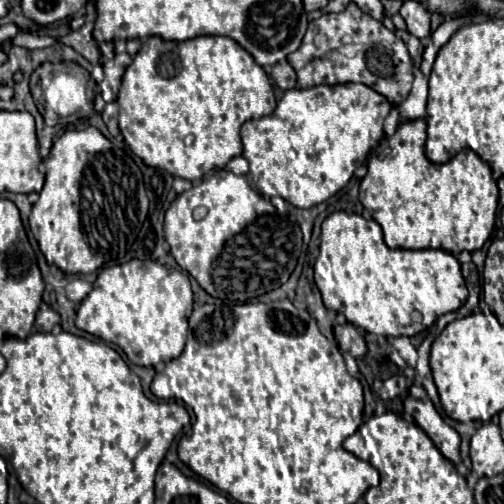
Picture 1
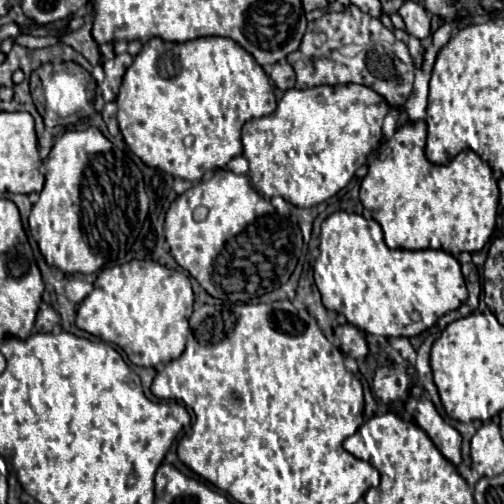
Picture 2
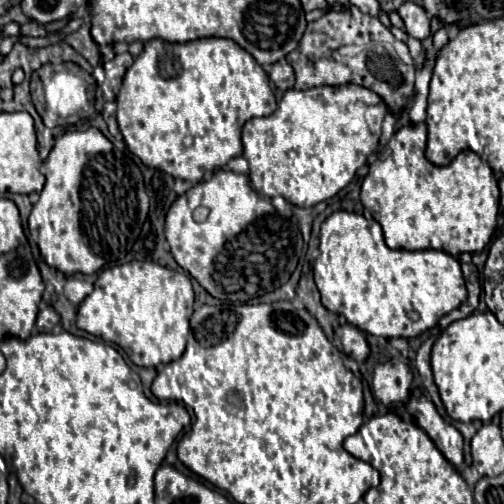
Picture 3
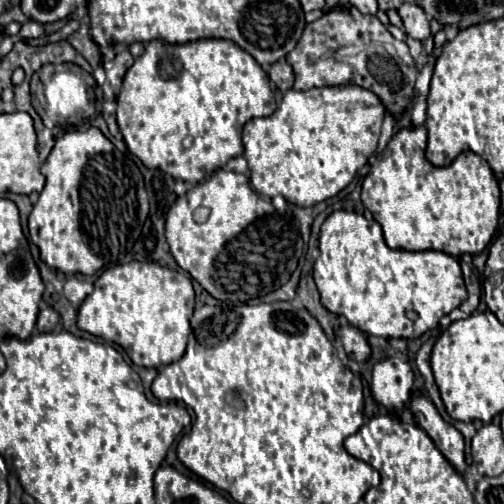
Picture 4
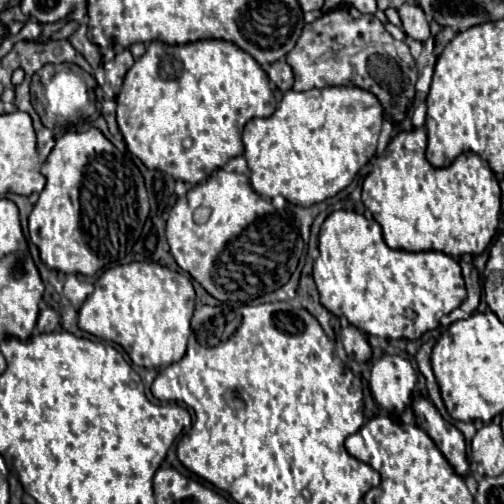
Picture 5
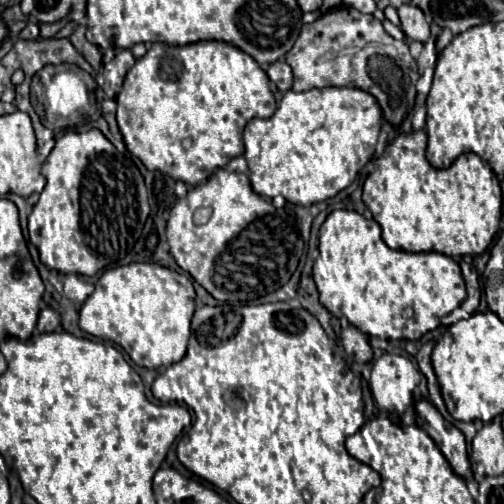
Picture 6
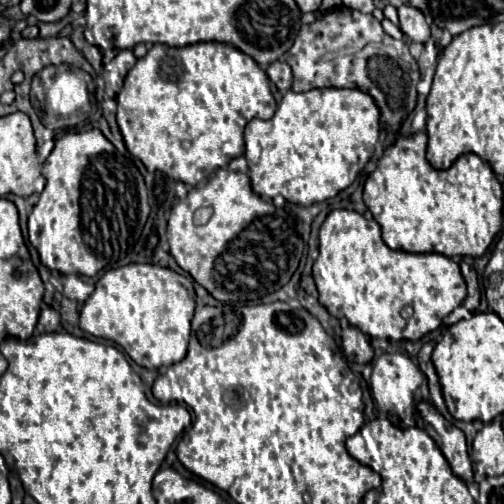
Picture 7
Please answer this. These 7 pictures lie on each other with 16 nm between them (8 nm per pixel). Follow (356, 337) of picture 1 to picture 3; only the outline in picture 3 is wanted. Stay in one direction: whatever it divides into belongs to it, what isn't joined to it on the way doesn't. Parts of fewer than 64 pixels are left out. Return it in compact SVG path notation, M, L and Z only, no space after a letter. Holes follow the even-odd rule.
M346 324L339 327L336 334L340 337L344 352L350 358L354 358L356 362L366 360L366 356L370 354L370 348L366 344L366 336L362 331L351 324Z

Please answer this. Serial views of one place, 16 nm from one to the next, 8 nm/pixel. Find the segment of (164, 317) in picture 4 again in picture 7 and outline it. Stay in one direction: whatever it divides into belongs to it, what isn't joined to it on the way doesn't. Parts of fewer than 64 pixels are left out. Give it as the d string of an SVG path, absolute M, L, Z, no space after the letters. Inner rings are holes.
M128 264L120 268L106 270L96 282L96 290L84 302L80 310L80 328L92 336L112 340L126 350L126 354L144 368L168 368L180 362L188 350L190 338L190 320L194 314L194 286L186 276L162 268L158 264Z

